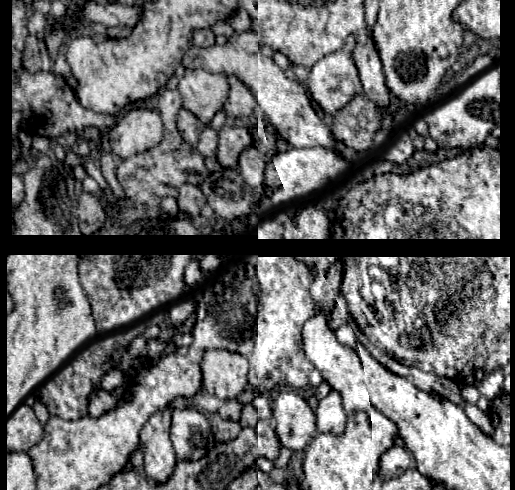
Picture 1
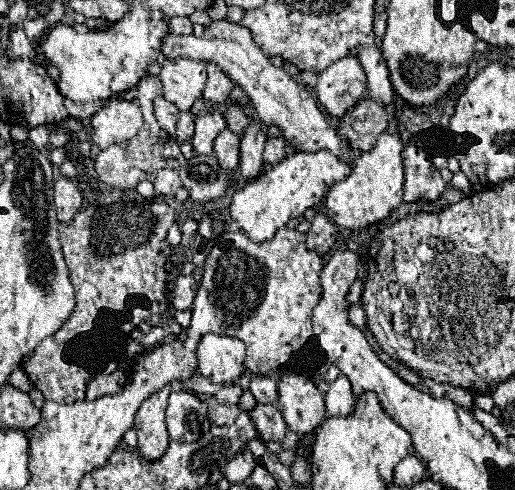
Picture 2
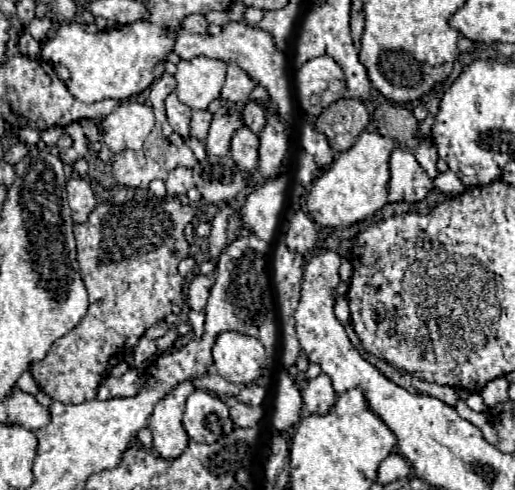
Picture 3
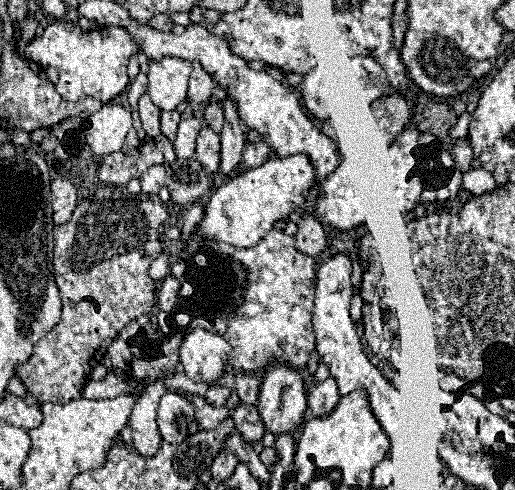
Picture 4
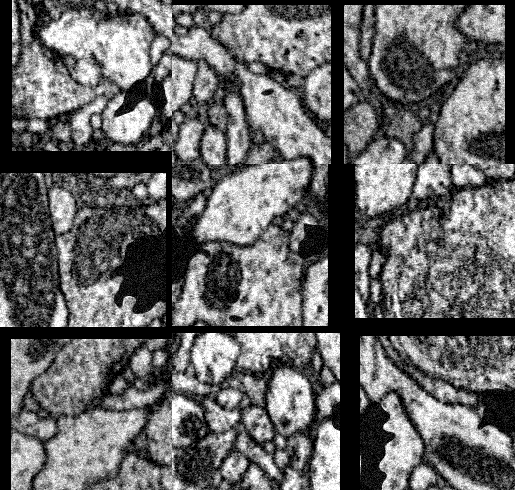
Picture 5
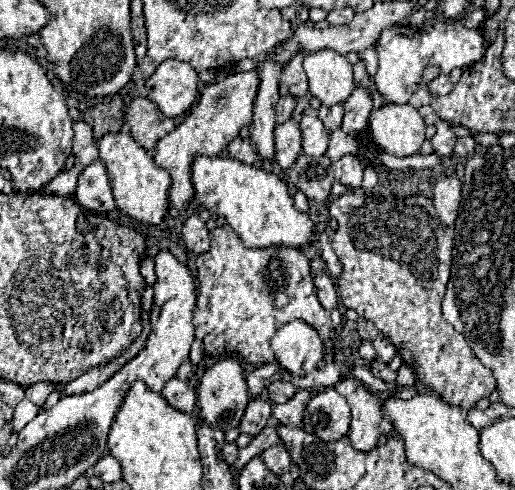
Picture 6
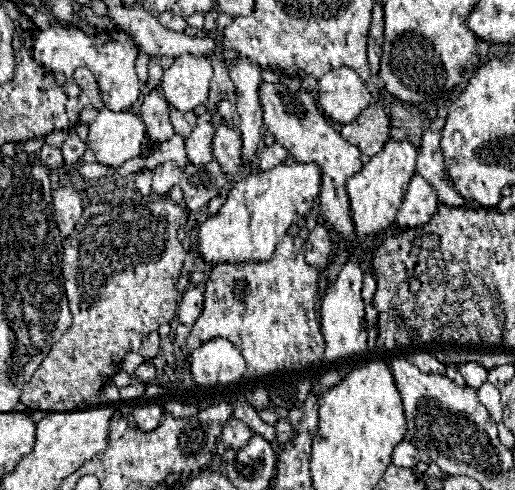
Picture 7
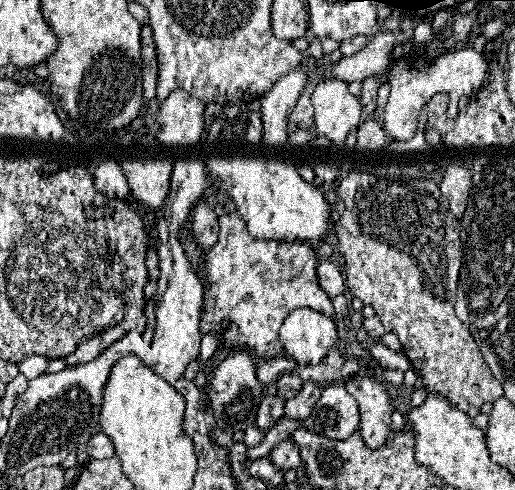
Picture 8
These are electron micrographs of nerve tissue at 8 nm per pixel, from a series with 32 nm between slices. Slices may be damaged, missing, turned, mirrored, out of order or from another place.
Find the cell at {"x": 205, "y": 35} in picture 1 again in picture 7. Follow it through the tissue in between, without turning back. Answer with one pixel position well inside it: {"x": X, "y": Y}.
{"x": 177, "y": 23}

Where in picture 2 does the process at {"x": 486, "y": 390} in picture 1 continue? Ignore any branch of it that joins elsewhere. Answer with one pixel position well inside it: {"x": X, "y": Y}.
{"x": 507, "y": 392}

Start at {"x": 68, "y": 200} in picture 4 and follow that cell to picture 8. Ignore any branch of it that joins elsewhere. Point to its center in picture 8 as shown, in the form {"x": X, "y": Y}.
{"x": 455, "y": 183}

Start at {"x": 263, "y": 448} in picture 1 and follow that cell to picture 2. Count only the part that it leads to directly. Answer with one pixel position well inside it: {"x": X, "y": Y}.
{"x": 270, "y": 425}

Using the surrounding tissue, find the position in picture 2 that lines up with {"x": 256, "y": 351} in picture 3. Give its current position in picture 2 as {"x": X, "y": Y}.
{"x": 237, "y": 350}

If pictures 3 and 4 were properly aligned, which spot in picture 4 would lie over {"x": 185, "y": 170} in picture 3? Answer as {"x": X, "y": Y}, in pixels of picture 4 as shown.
{"x": 158, "y": 171}

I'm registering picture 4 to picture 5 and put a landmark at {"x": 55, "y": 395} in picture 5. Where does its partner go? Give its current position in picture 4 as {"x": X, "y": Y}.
{"x": 42, "y": 384}

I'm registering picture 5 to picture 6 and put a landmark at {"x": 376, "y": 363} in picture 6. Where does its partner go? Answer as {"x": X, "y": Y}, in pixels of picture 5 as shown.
{"x": 148, "y": 375}

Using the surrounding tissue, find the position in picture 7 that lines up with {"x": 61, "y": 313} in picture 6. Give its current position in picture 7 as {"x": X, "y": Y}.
{"x": 454, "y": 332}

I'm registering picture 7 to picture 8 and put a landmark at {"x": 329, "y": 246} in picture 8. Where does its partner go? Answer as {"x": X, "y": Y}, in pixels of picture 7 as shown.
{"x": 193, "y": 273}

